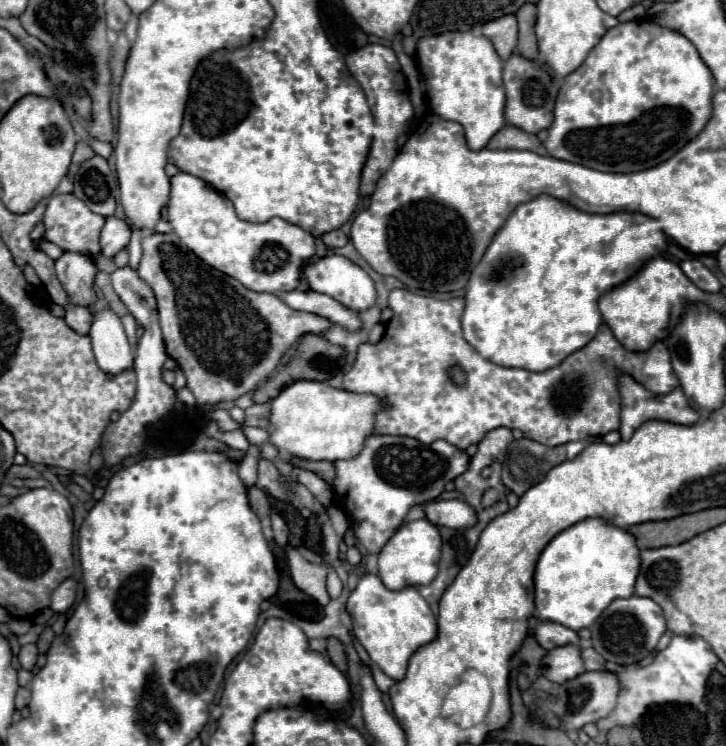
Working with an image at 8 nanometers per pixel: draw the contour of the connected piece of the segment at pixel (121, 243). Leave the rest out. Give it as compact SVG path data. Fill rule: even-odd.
M115 216L107 218L107 226L103 226L101 236L99 236L99 244L101 244L101 252L107 258L113 258L117 252L121 252L123 248L127 248L131 238L131 228L125 220L119 220Z

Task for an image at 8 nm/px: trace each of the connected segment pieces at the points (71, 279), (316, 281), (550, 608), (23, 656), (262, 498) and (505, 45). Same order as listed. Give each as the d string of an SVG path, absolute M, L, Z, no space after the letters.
M65 252L59 260L55 260L55 272L75 306L95 304L97 294L93 290L93 280L99 270L91 258L85 254Z
M331 254L331 256L319 258L317 262L307 262L307 266L303 266L303 278L307 280L311 290L329 294L331 298L335 298L339 304L347 306L349 310L363 312L375 304L375 284L371 286L369 274L345 256Z
M601 518L583 520L557 534L541 552L534 574L534 615L541 622L557 622L571 630L589 628L615 600L633 596L641 566L635 536Z
M27 644L27 646L23 646L17 658L19 658L19 664L21 664L23 670L33 670L35 660L37 660L37 646L35 646L35 644Z
M251 486L249 488L249 504L251 508L255 510L255 514L259 516L261 520L261 526L263 526L263 534L267 540L273 538L273 532L271 532L271 506L267 502L267 496L257 488L257 486Z
M507 14L507 18L491 20L483 24L483 34L493 42L501 60L507 60L517 44L517 18L513 14Z

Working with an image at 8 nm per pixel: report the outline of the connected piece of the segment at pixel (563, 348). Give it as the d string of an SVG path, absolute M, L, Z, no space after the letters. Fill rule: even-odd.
M541 194L539 198L533 198L531 202L525 202L521 206L517 206L517 210L509 216L509 220L505 222L505 226L495 234L493 242L489 244L487 252L483 254L481 262L475 266L475 270L471 272L469 284L467 284L467 306L465 306L465 314L463 314L463 334L465 340L489 362L497 364L497 366L509 366L509 368L523 368L529 372L543 372L549 370L553 366L559 366L569 354L573 354L575 350L581 350L595 334L597 328L601 326L601 314L597 308L597 300L607 294L607 290L611 290L611 286L619 286L619 282L625 282L627 278L631 278L631 274L635 274L635 270L639 270L639 266L643 266L643 262L663 254L667 250L667 236L663 234L659 222L651 216L645 216L641 212L613 212L613 214L589 214L583 212L559 198L553 198L549 194Z

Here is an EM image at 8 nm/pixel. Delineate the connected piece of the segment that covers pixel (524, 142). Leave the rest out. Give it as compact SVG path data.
M503 126L487 144L491 150L503 150L503 148L515 148L515 150L531 150L537 154L545 154L543 144L537 140L535 134L527 134L515 126Z

